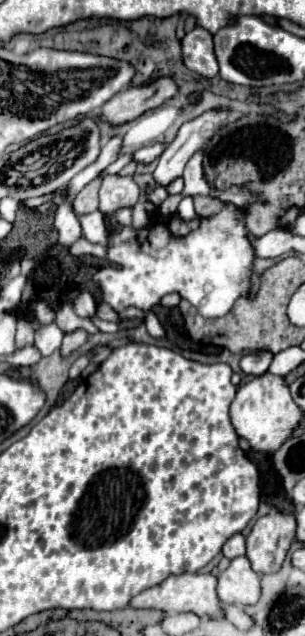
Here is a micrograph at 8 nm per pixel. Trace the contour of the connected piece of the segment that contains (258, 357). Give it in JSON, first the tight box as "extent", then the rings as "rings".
{"extent":[240,352,272,376],"rings":[[[256,352],[256,354],[246,354],[242,356],[240,360],[240,368],[244,374],[250,374],[250,376],[262,376],[268,366],[272,362],[272,354],[270,352]]]}

